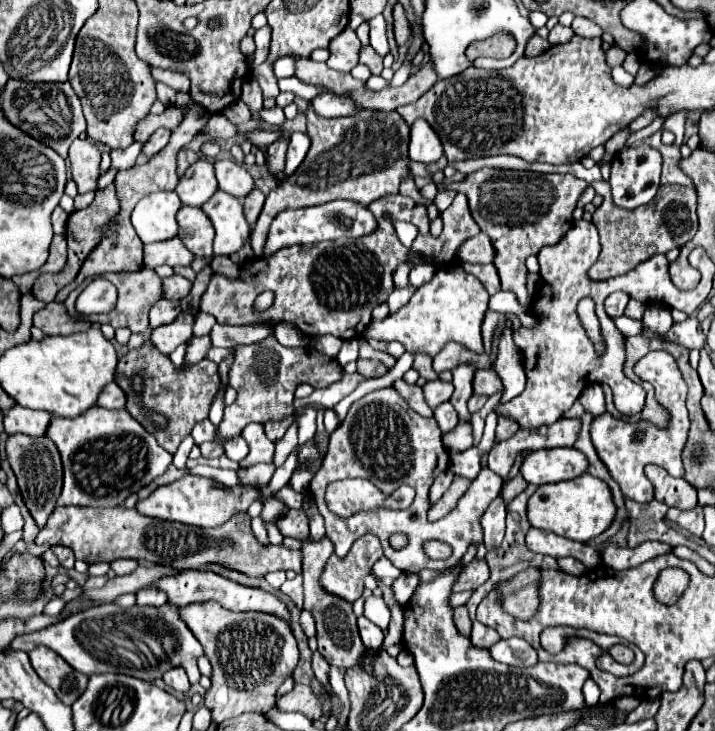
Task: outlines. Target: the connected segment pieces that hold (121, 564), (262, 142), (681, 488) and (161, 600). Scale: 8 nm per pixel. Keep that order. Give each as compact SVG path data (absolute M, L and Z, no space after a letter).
M118 559L118 561L110 563L110 567L114 569L116 575L128 575L138 567L138 563L134 559Z
M260 129L260 131L254 131L254 135L248 135L248 139L250 141L254 141L254 147L268 147L270 143L274 143L274 141L278 141L282 137L282 131L278 129L278 131L264 131L264 129Z
M648 465L646 477L654 487L654 499L682 511L696 507L696 489L686 479L670 477L662 467Z
M140 589L136 597L138 597L138 605L152 605L152 607L160 607L168 601L168 597L158 589Z

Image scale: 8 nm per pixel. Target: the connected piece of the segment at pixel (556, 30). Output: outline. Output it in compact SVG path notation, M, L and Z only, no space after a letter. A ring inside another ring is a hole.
M558 23L553 29L549 31L547 40L551 46L554 46L562 43L568 43L568 41L572 39L572 35L574 35L572 27L566 27Z

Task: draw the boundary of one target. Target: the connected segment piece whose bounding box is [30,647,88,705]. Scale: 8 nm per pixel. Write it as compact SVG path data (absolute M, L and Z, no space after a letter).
M48 647L32 649L30 661L38 677L54 689L64 705L72 705L86 689L88 677L68 667L68 663L64 663L64 659L60 659L60 655L56 655L54 651L48 651Z

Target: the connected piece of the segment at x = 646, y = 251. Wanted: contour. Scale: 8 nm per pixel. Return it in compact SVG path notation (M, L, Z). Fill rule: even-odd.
M604 180L592 183L597 194L604 197L602 205L592 215L592 223L598 227L602 253L598 261L590 269L590 277L594 281L604 281L608 277L624 275L626 271L634 269L642 261L650 259L656 253L668 253L670 249L682 247L688 243L694 233L698 231L698 217L696 217L696 191L682 187L682 185L668 185L660 187L656 199L636 211L624 211L624 207L616 207L610 199L610 185Z

